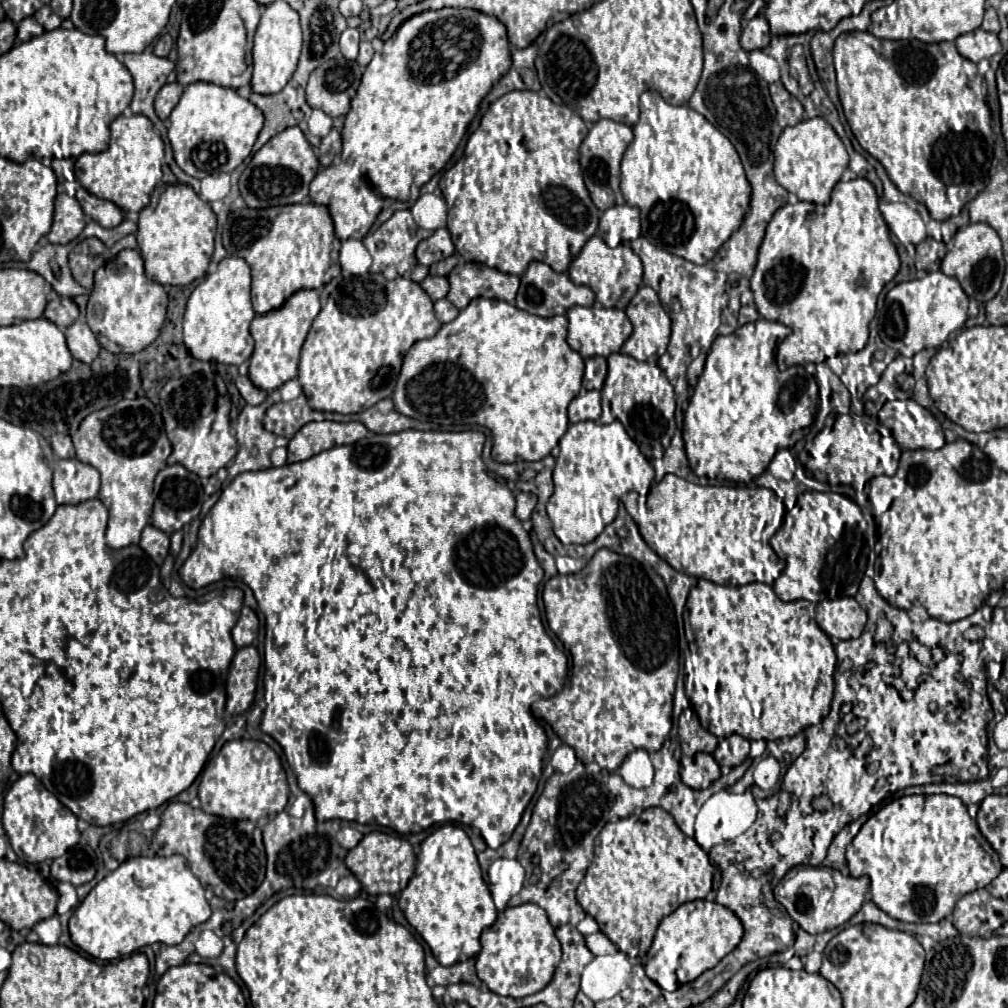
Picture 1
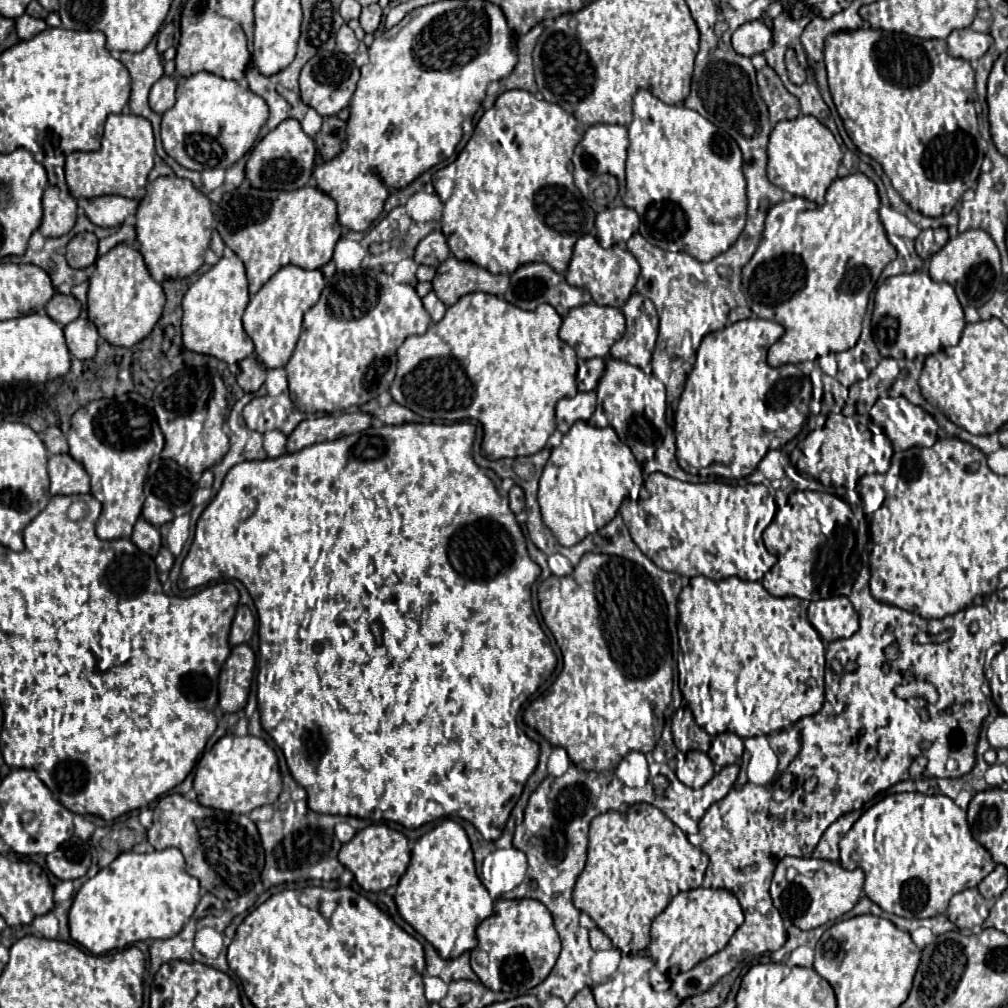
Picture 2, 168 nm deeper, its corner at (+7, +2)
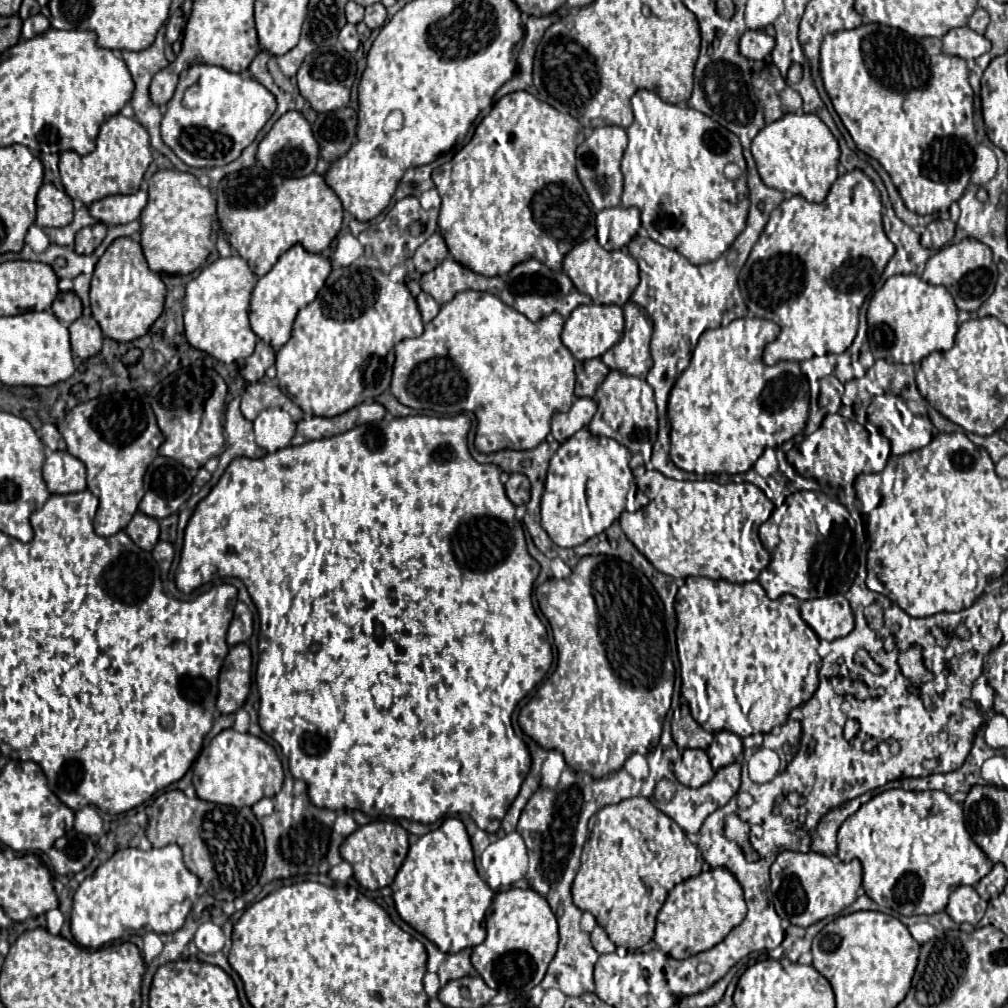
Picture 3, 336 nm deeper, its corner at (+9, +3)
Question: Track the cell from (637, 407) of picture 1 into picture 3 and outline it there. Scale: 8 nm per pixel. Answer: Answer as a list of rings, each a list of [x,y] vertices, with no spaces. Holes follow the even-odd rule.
[[[610,370],[606,380],[598,386],[594,400],[597,402],[597,411],[590,422],[590,432],[614,438],[616,442],[624,444],[632,452],[632,468],[648,462],[658,432],[658,416],[652,386],[640,376],[626,376],[618,370]]]

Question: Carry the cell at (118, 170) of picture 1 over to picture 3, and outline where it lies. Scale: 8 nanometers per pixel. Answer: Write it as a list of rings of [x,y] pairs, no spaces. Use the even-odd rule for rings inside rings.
[[[114,114],[100,126],[98,146],[94,152],[80,156],[76,152],[64,152],[59,159],[62,184],[70,198],[82,200],[86,206],[112,194],[136,194],[140,190],[146,168],[152,162],[150,138],[146,128],[134,118]]]

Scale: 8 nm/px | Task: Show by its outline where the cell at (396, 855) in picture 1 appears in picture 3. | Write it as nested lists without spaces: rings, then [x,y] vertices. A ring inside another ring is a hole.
[[[380,819],[360,826],[340,846],[340,856],[354,868],[354,878],[358,880],[358,884],[368,890],[378,890],[389,885],[402,866],[406,854],[408,854],[408,832],[396,822]]]

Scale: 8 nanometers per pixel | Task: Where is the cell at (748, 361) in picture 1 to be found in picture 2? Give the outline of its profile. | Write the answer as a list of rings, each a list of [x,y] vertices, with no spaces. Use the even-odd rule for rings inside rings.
[[[750,317],[732,323],[722,331],[708,333],[702,339],[696,351],[694,369],[686,379],[686,387],[682,391],[674,419],[676,457],[686,473],[729,480],[748,477],[768,453],[770,439],[774,439],[776,433],[788,433],[788,441],[800,433],[810,415],[808,403],[812,397],[812,383],[798,369],[798,365],[780,365],[774,369],[766,363],[768,347],[782,335],[784,327],[780,323]]]

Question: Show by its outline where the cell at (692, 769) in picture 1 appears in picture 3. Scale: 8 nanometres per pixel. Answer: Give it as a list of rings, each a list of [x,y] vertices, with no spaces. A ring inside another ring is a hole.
[[[690,748],[684,750],[673,764],[673,772],[678,782],[691,788],[700,788],[714,776],[708,754],[704,750]]]

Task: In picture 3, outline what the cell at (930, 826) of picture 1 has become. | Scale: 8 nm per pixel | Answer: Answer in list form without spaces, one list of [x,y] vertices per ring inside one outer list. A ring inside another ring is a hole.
[[[902,788],[880,792],[870,802],[862,804],[860,810],[840,826],[837,844],[837,856],[842,862],[850,862],[854,858],[862,862],[865,894],[876,904],[906,916],[942,912],[954,888],[976,884],[992,868],[992,862],[988,862],[986,854],[976,846],[964,826],[962,804],[954,802],[946,792],[906,792]]]

